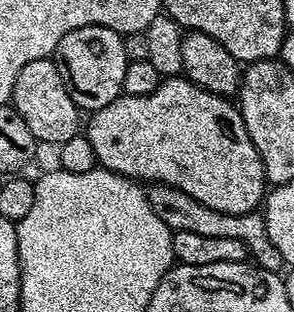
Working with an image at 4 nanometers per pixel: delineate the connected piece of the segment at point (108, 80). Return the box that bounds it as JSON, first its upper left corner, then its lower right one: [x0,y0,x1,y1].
[53,24,129,112]

